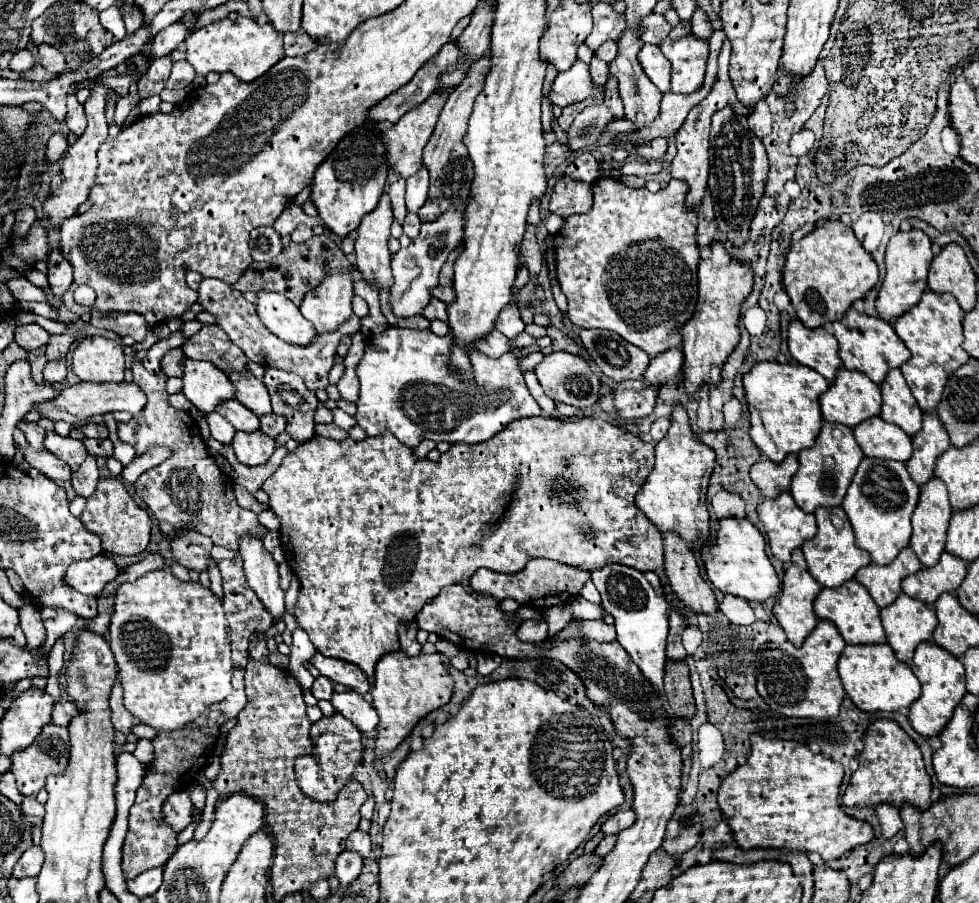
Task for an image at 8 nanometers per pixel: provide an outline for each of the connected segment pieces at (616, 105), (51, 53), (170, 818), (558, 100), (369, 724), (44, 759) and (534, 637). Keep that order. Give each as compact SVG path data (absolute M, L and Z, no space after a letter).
M609 78L605 84L605 106L609 106L609 110L615 114L615 118L623 118L623 102L619 96L619 84L615 78Z
M39 46L37 48L37 60L51 74L61 74L65 70L63 54L57 48L53 48L53 46Z
M183 790L173 792L165 800L161 812L163 812L161 818L167 826L171 826L177 834L183 832L191 822L191 800L189 800L187 792L183 792Z
M577 60L567 72L557 74L553 88L549 92L549 102L565 108L573 102L585 100L587 96L591 96L595 92L597 92L597 88L589 78L589 66L585 66L581 60Z
M347 690L347 692L341 692L341 694L335 692L333 698L331 698L331 704L333 704L335 712L339 712L347 720L351 720L361 732L373 730L379 722L375 708L355 690Z
M53 722L45 724L41 728L41 734L35 738L35 742L13 754L13 774L17 780L17 788L23 796L37 796L37 792L45 786L45 778L49 774L61 774L69 760L69 734L67 728L55 726Z
M543 618L539 620L525 620L519 626L519 638L523 642L545 642L547 640L547 622Z

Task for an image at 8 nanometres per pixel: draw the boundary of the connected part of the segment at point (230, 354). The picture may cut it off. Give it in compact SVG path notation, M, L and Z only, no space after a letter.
M205 324L195 336L191 336L183 346L183 352L191 360L209 360L225 374L245 370L247 358L239 346L235 346L221 326Z

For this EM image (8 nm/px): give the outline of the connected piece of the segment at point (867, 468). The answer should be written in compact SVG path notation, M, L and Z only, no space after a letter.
M863 458L841 506L853 526L857 546L869 552L871 562L885 566L893 562L905 546L909 546L911 514L917 502L919 486L909 478L903 462L881 462L877 458Z

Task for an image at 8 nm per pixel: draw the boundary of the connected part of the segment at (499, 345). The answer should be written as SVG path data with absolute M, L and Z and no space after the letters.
M491 330L485 338L477 340L473 346L475 346L475 350L497 358L497 356L501 356L501 354L505 354L509 350L509 340L499 330Z

